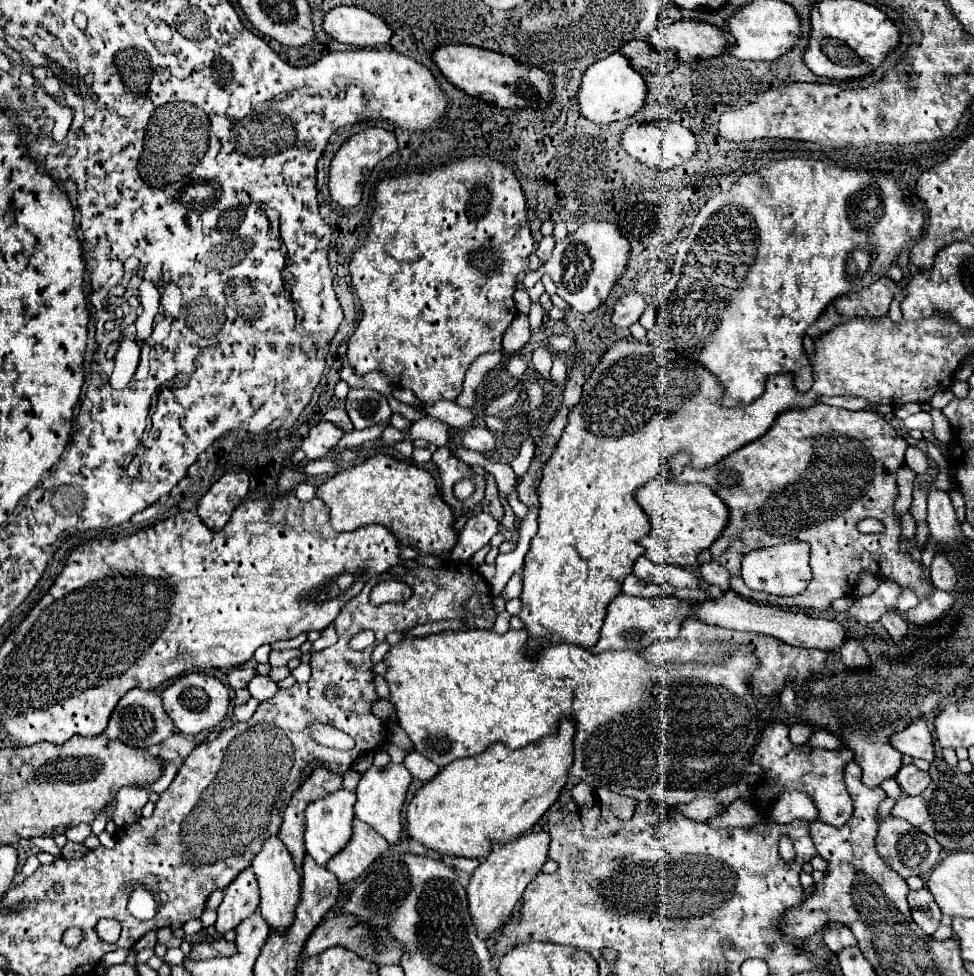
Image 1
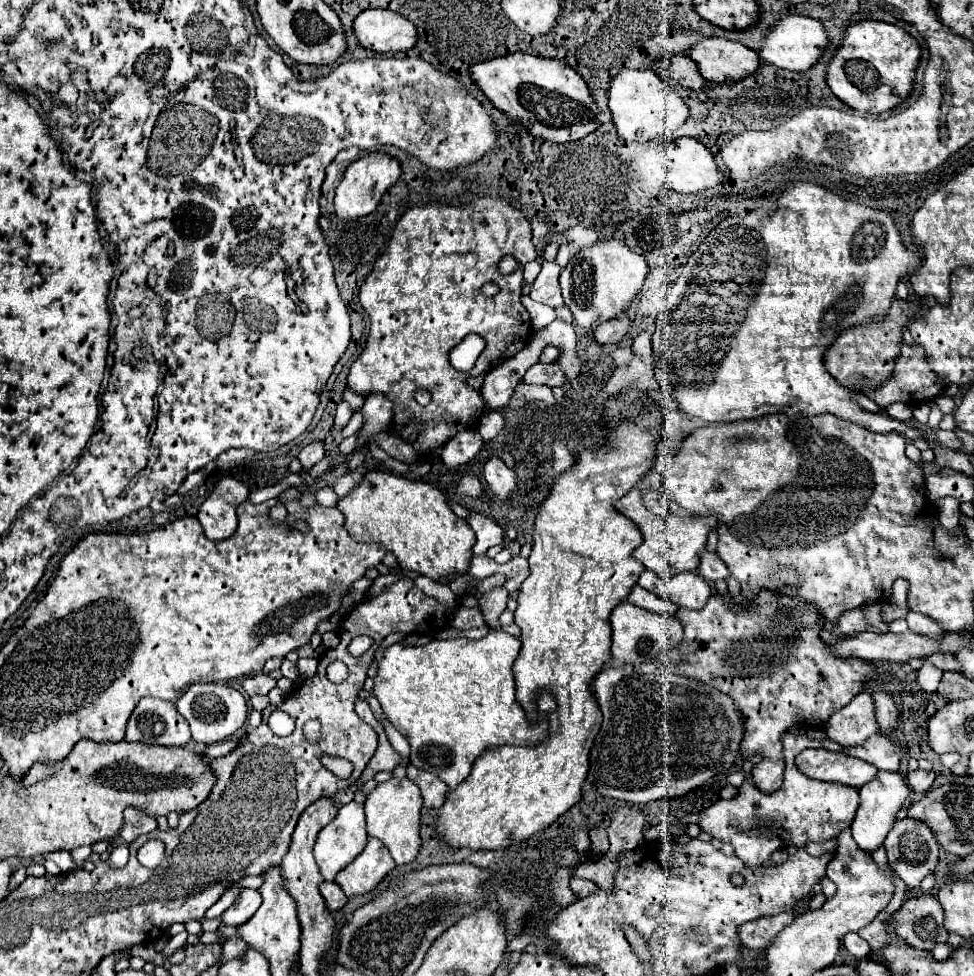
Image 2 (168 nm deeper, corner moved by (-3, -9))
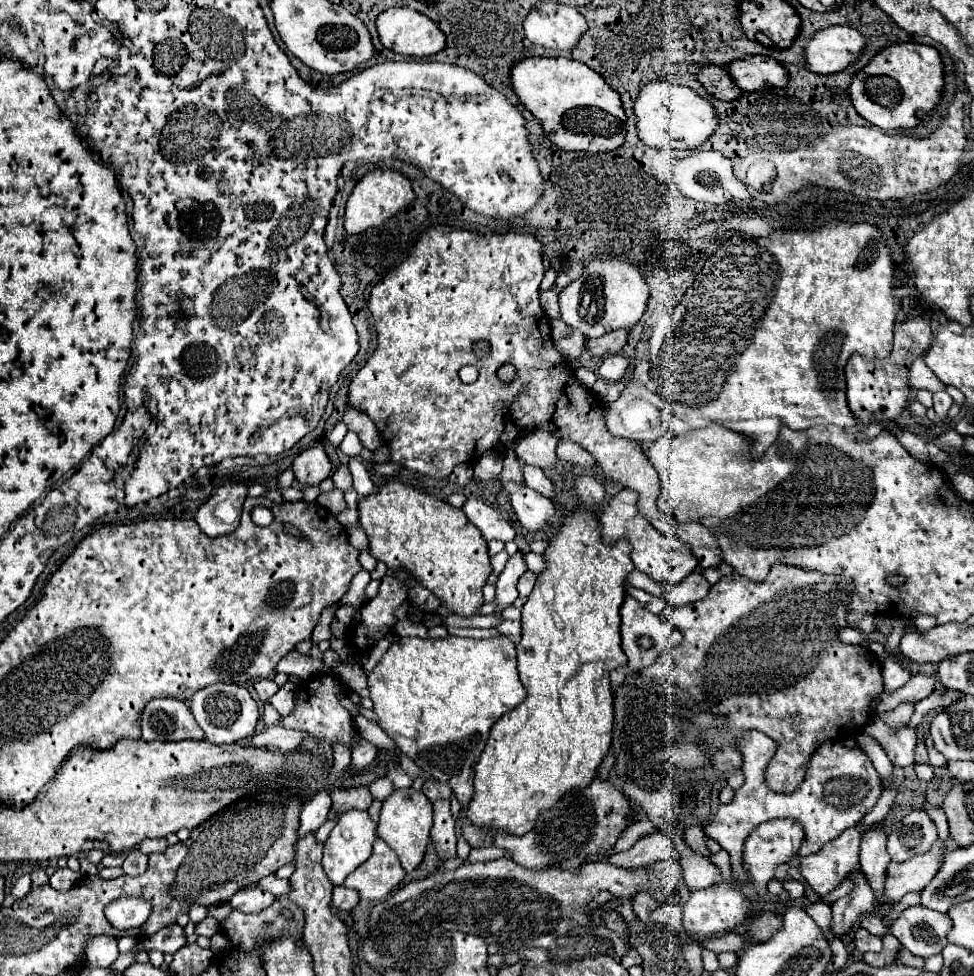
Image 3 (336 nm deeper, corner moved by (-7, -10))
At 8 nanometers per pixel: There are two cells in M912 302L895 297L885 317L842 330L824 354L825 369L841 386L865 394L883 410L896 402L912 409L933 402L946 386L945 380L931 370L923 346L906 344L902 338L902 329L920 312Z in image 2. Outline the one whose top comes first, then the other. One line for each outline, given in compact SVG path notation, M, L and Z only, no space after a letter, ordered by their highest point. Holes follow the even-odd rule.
M895 297L885 317L842 330L826 348L824 366L827 372L849 391L873 389L886 382L893 375L894 362L901 353L900 347L904 341L902 329L920 312L917 304L912 302L911 299L906 301Z
M903 341L900 347L901 353L897 355L894 362L894 372L886 382L881 383L879 387L864 390L857 389L856 392L865 394L867 398L876 402L883 410L891 404L901 402L909 408L917 408L921 404L933 402L934 399L943 394L946 386L945 380L941 376L934 374L930 368L929 358L926 357L923 346L920 344L906 344Z

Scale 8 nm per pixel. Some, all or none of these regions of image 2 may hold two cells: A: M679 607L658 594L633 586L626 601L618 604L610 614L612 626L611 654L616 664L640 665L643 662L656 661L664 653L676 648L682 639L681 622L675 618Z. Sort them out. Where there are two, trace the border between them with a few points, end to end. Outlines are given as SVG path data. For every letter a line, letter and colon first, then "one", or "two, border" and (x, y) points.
A: two, border (626, 601), (638, 607), (674, 617)

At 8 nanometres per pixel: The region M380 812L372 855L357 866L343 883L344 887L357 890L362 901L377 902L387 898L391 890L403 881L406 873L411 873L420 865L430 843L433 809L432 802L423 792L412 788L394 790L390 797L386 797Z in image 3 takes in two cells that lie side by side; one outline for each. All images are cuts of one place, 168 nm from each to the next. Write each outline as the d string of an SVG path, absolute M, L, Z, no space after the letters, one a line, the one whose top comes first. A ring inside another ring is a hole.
M412 788L394 790L390 797L386 797L380 812L376 836L382 839L394 854L397 854L398 862L401 862L406 873L411 873L423 861L430 843L430 831L433 826L432 802L423 792Z
M376 836L372 855L357 866L345 879L343 886L359 892L362 901L382 901L394 887L406 877L406 871L398 862L397 854Z

